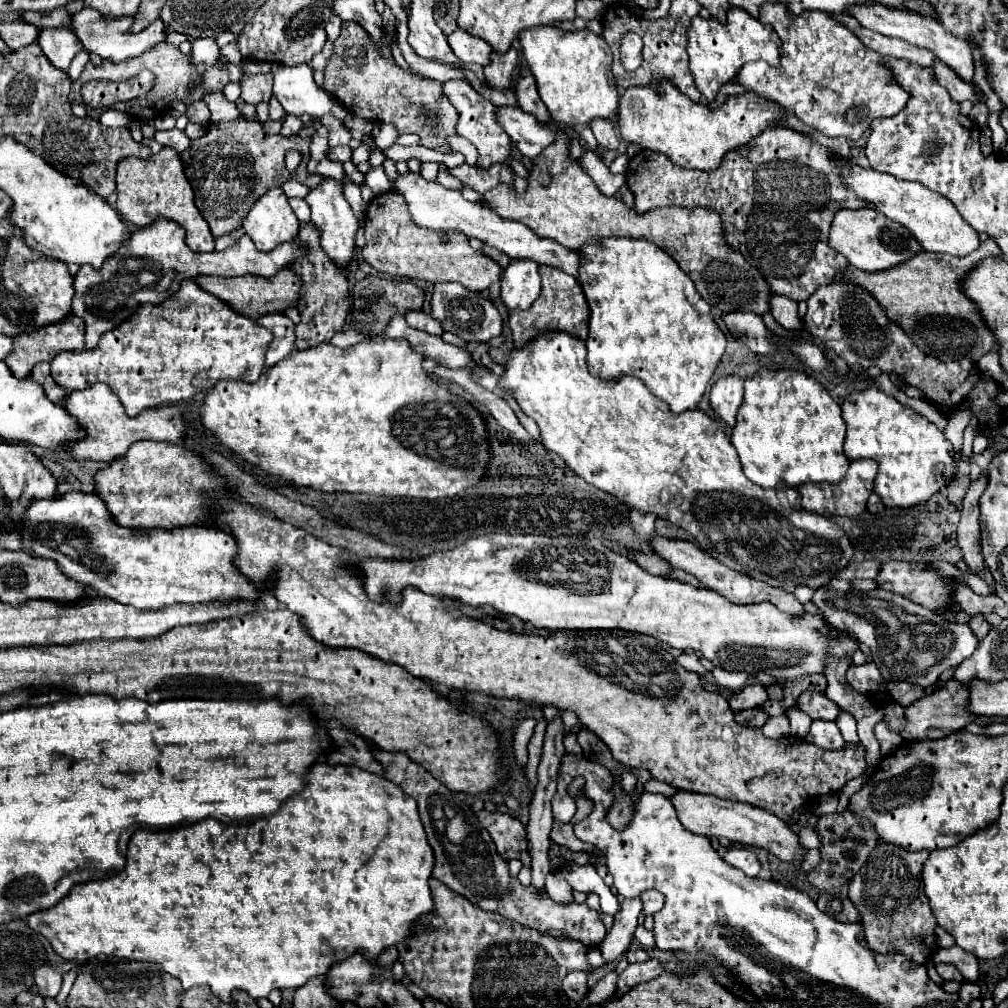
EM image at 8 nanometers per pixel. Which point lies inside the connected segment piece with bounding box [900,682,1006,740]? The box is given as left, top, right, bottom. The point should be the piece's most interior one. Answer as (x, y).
(940, 713)

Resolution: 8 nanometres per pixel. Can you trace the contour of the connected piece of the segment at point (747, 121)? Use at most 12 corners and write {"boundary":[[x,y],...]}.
{"boundary":[[670,80],[624,88],[624,142],[714,170],[780,118],[754,92],[712,110]]}

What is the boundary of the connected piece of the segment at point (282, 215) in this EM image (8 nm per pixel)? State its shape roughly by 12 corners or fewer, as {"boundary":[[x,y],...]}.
{"boundary":[[280,188],[246,214],[258,250],[296,238],[300,222]]}

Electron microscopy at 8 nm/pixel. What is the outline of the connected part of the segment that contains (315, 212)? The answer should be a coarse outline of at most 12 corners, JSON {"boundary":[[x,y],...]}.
{"boundary":[[330,176],[304,198],[322,248],[348,268],[358,220]]}

